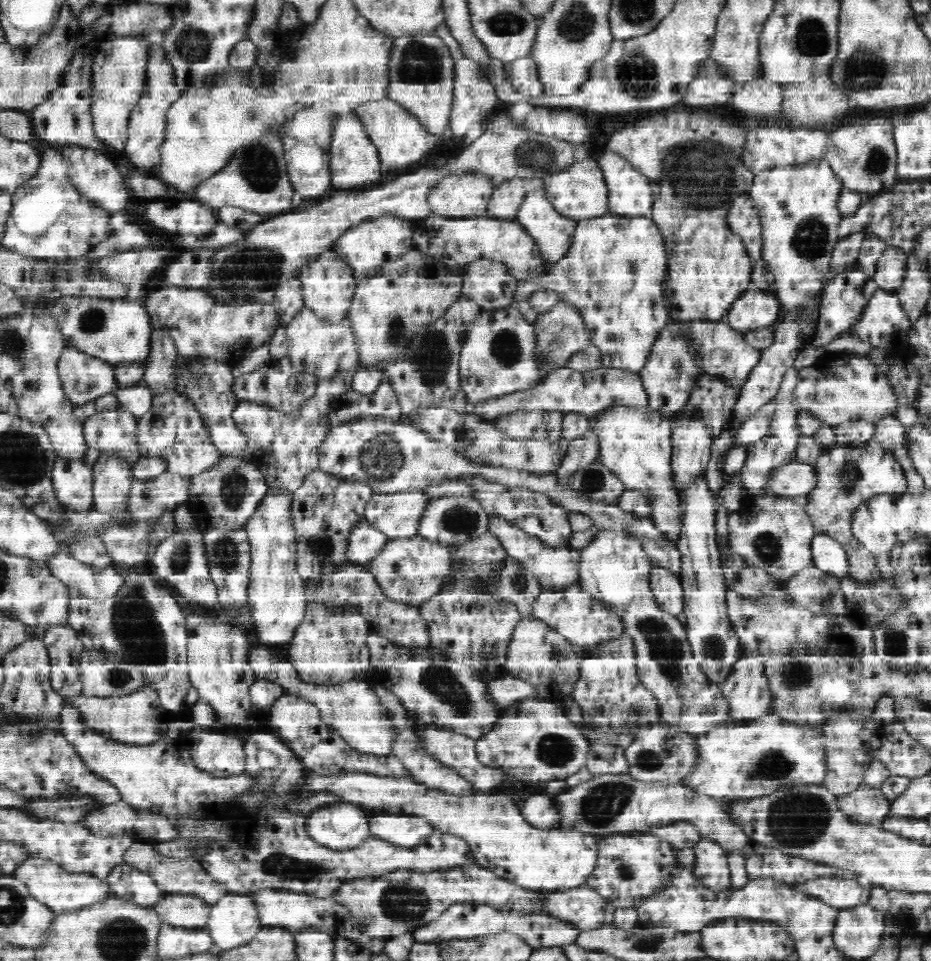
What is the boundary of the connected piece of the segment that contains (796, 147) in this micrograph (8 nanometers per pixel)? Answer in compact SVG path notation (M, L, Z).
M752 126L748 130L747 145L744 151L744 166L755 174L775 166L800 164L825 156L829 145L829 136L826 130L818 128L778 128L778 126Z

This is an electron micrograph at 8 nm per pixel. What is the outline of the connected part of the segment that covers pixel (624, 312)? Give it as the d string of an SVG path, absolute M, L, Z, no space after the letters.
M608 212L577 221L568 253L552 265L552 272L546 278L520 281L515 301L529 301L530 296L540 288L560 293L561 300L572 302L579 310L590 332L591 342L602 351L603 366L639 372L650 354L654 338L670 320L662 290L668 272L664 238L656 228L656 223L644 215L630 216Z

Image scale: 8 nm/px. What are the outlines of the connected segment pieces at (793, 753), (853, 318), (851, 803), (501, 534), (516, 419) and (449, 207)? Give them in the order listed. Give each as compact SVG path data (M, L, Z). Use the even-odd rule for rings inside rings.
M766 714L756 722L736 722L728 718L708 733L696 736L698 756L693 768L679 782L710 798L725 797L730 801L764 797L790 782L822 782L828 772L828 744L824 736L820 726L790 724L776 714Z
M856 261L849 268L838 276L824 288L824 294L819 302L820 322L818 322L818 334L814 346L824 346L832 338L842 335L844 332L853 330L854 326L862 320L868 303L874 298L874 294L880 290L874 278L866 270L862 269L859 262Z
M860 786L852 794L837 796L840 810L852 820L852 822L864 822L864 824L876 824L881 826L890 802L882 793L880 788L870 788L870 786Z
M491 514L489 519L489 529L502 541L507 554L511 554L519 560L524 568L531 570L539 580L541 588L550 590L560 590L572 586L578 582L578 570L580 562L580 551L570 546L550 546L540 538L530 535L513 522Z
M563 410L518 411L502 415L496 422L510 438L540 439L553 443L563 436Z
M468 168L462 172L448 172L428 190L427 203L430 206L428 213L450 218L485 214L487 204L498 182L499 179L479 172L475 168Z

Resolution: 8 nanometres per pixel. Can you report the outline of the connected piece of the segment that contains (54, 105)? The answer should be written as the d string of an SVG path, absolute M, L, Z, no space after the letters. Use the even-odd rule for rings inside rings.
M80 49L76 58L72 61L65 74L64 86L51 94L50 100L43 105L38 105L31 110L33 118L36 142L51 142L58 146L68 144L79 144L80 146L91 146L98 150L104 149L110 152L110 148L103 144L94 135L92 126L92 115L90 115L90 60Z

